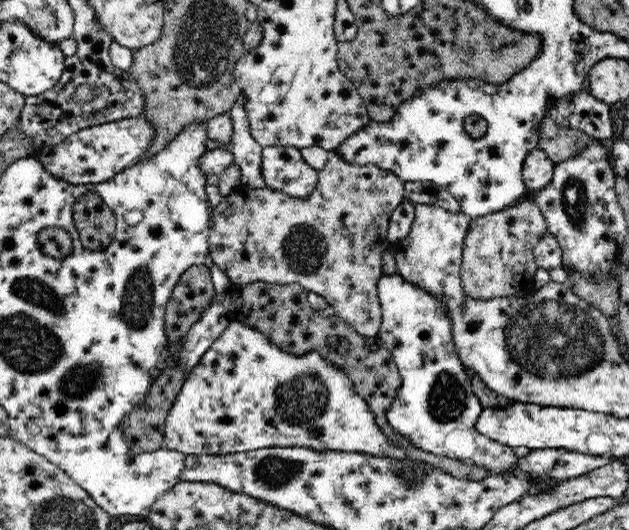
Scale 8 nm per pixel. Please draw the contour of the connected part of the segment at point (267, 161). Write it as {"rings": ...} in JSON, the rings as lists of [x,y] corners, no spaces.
{"rings":[[[273,146],[262,148],[261,175],[267,187],[284,192],[293,198],[307,198],[319,180],[319,171],[304,162],[301,149],[294,146]]]}

